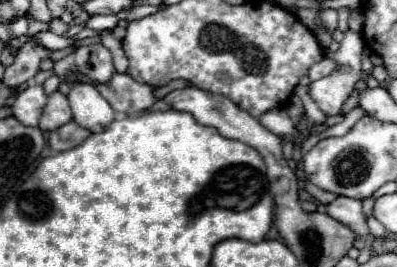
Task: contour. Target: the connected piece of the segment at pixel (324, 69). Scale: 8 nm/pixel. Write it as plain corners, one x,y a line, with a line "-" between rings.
322,58
318,64
314,64
312,68
310,68
310,72
308,72
308,76
310,76
310,80
318,80
318,78
322,78
322,76
328,76
334,68
336,68
338,64
332,60
332,58

